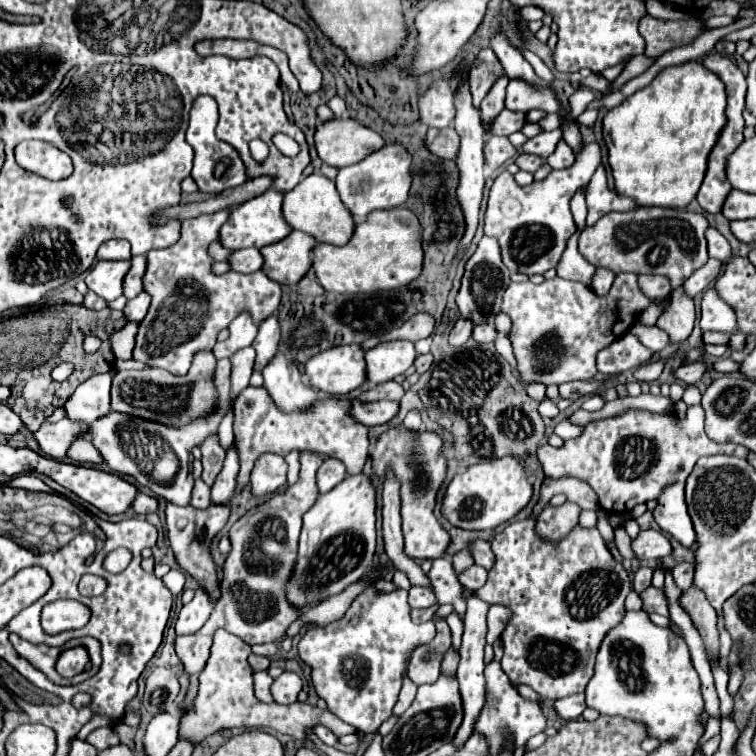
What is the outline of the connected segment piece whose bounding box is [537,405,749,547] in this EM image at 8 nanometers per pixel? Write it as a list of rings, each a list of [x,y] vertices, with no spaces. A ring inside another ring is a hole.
[[[701,405],[687,407],[683,419],[677,415],[657,415],[649,411],[627,411],[617,417],[597,419],[585,427],[585,433],[573,441],[565,441],[560,448],[543,445],[537,457],[545,476],[557,479],[575,477],[591,485],[600,504],[613,502],[611,512],[629,512],[637,503],[657,501],[654,520],[662,531],[675,537],[685,547],[697,539],[691,517],[685,505],[685,479],[693,465],[703,455],[737,455],[747,457],[749,449],[743,445],[717,443],[705,435],[705,411]]]

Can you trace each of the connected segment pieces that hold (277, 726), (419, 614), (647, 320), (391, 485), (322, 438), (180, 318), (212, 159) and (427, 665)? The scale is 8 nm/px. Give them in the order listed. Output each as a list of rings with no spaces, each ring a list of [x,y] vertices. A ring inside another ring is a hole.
[[[219,629],[213,637],[211,657],[205,665],[205,669],[199,675],[199,693],[195,699],[195,709],[191,713],[185,713],[181,717],[181,737],[191,739],[193,743],[203,741],[207,735],[217,733],[221,729],[233,729],[233,727],[249,727],[249,729],[275,729],[279,733],[291,735],[295,739],[305,741],[311,745],[311,741],[305,739],[305,729],[313,727],[315,723],[323,723],[325,727],[331,727],[331,731],[337,737],[357,733],[355,727],[343,723],[341,719],[335,719],[327,709],[319,711],[319,707],[309,703],[293,703],[293,705],[279,705],[279,703],[261,703],[253,695],[253,681],[251,681],[251,667],[247,663],[247,657],[251,653],[251,647],[241,641],[239,637]]]
[[[439,603],[433,605],[433,607],[429,607],[429,609],[413,609],[413,611],[411,611],[411,619],[413,619],[413,623],[425,623],[425,621],[431,621],[433,615],[437,613],[437,609],[439,609]]]
[[[651,303],[643,313],[641,313],[641,321],[645,323],[645,325],[655,325],[655,321],[657,321],[657,317],[663,313],[663,309],[665,309],[665,305],[655,305],[655,303]]]
[[[387,475],[383,485],[383,537],[385,551],[399,571],[409,575],[413,585],[429,585],[427,575],[421,567],[403,553],[403,535],[401,535],[401,515],[399,515],[399,481],[393,475]]]
[[[247,387],[235,399],[233,409],[235,409],[235,423],[233,423],[235,445],[239,447],[239,463],[241,463],[241,469],[237,475],[237,487],[235,487],[237,495],[247,485],[249,475],[255,467],[255,461],[259,459],[259,455],[265,455],[265,453],[275,453],[275,455],[285,457],[293,449],[315,451],[325,457],[339,459],[345,465],[347,475],[357,475],[369,457],[369,439],[367,439],[369,429],[355,423],[349,417],[349,401],[347,399],[319,401],[315,405],[315,409],[311,407],[311,411],[287,415],[287,413],[281,413],[271,403],[271,397],[267,395],[267,391],[263,387],[261,389]]]
[[[223,209],[219,213],[185,219],[181,239],[173,247],[149,251],[143,291],[151,295],[151,307],[139,323],[133,359],[171,371],[173,375],[185,375],[195,351],[213,349],[217,333],[229,327],[237,315],[249,313],[255,325],[275,315],[281,299],[281,285],[267,279],[261,270],[251,275],[239,275],[234,271],[225,275],[211,273],[207,247],[219,237],[219,227],[227,221],[229,211],[231,209]]]
[[[201,95],[193,101],[193,107],[191,107],[191,117],[189,117],[189,127],[187,127],[187,143],[193,147],[195,151],[195,161],[193,161],[193,171],[191,171],[191,177],[195,179],[197,187],[201,193],[209,193],[209,195],[217,195],[225,189],[231,189],[231,187],[237,187],[237,185],[243,185],[245,183],[245,165],[243,161],[239,159],[237,151],[219,141],[215,137],[215,127],[217,127],[217,121],[219,121],[219,113],[217,113],[217,101],[209,95]]]
[[[437,619],[435,627],[437,627],[435,639],[427,645],[417,647],[411,657],[407,673],[415,685],[435,683],[435,679],[439,677],[439,671],[441,671],[443,655],[451,647],[451,631],[449,631],[445,619]]]

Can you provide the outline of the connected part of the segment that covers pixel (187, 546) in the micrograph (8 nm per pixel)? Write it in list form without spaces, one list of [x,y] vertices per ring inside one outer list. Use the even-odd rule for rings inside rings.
[[[169,503],[167,509],[165,509],[167,537],[169,537],[169,543],[171,543],[171,549],[173,549],[175,557],[177,557],[177,563],[181,565],[181,569],[185,569],[189,575],[193,575],[203,585],[205,591],[209,591],[209,597],[213,601],[217,601],[219,589],[215,585],[217,575],[215,575],[215,565],[211,561],[211,555],[209,555],[209,545],[211,545],[211,539],[225,527],[225,523],[229,519],[229,511],[231,511],[229,503],[221,503],[221,505],[211,503],[207,509],[195,509],[191,505],[179,507],[179,505]],[[193,517],[197,517],[195,529],[193,529],[193,523],[191,523],[191,527],[187,525],[187,519],[193,519]]]

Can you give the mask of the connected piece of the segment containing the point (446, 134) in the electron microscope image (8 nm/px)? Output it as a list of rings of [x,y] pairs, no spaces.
[[[447,127],[443,131],[429,129],[427,131],[427,147],[443,159],[455,159],[459,153],[459,135],[453,131],[453,127]]]

